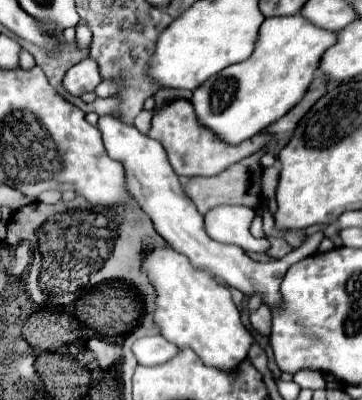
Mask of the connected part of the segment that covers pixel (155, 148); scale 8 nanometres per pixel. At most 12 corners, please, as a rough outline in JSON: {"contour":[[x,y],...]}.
{"contour":[[111,115],[105,149],[125,165],[129,193],[155,231],[193,267],[263,305],[281,305],[291,263],[253,261],[207,235],[161,143]]}

